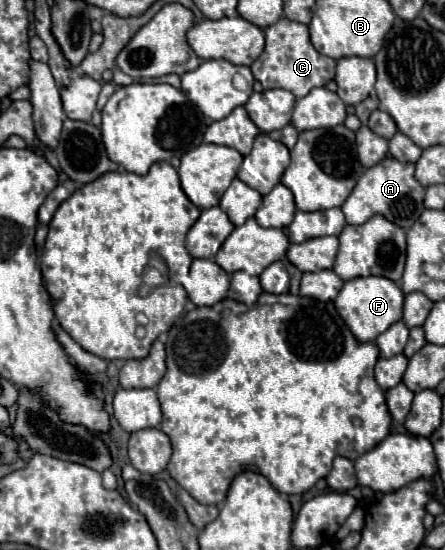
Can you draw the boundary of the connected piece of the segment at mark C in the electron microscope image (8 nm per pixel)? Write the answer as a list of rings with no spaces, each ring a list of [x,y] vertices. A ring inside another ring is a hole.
[[[281,18],[273,26],[265,28],[265,50],[263,54],[251,64],[251,72],[255,80],[263,84],[263,88],[283,88],[293,92],[297,98],[303,98],[309,94],[311,88],[325,86],[335,76],[335,60],[331,60],[325,54],[319,54],[311,40],[309,40],[309,28],[301,22],[293,22],[289,18]]]

